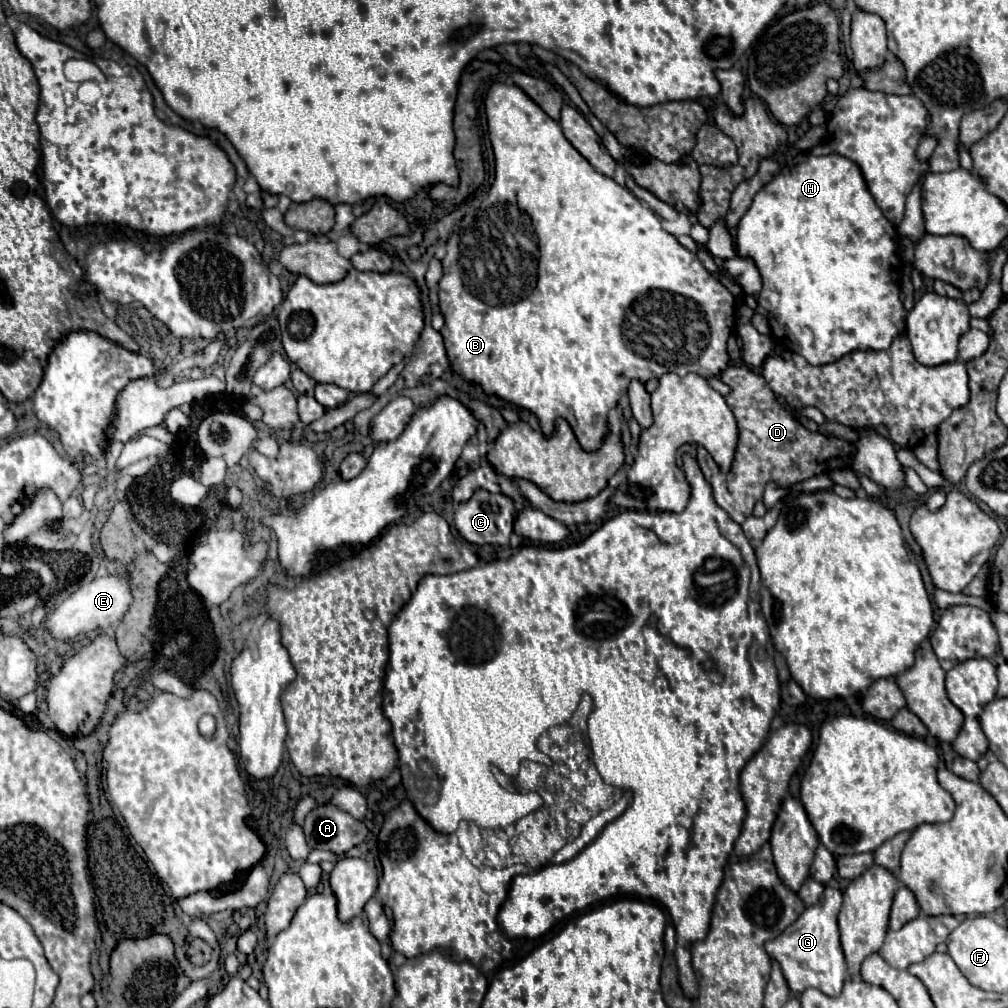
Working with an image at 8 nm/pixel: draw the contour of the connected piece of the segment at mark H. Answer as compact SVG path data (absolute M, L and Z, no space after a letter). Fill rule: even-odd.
M798 153L792 161L784 165L778 175L760 189L760 193L754 197L750 209L744 213L744 217L738 223L736 233L736 253L740 257L748 257L756 263L760 277L762 277L762 291L758 295L758 307L762 307L768 315L772 335L792 353L802 355L810 365L828 365L838 361L840 357L856 351L856 349L888 349L892 345L892 339L904 333L906 325L906 309L900 301L900 275L898 275L898 263L900 257L896 255L896 243L894 243L896 229L894 225L882 215L880 207L876 205L874 197L870 195L866 181L862 177L862 171L856 163L850 159L832 153L832 155L815 156L811 153Z

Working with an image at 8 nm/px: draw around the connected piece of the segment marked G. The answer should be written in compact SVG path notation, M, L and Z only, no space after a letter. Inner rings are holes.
M826 887L822 899L804 909L804 913L786 927L776 939L766 941L766 951L780 963L788 987L792 993L802 993L808 987L816 987L826 995L838 995L842 983L848 977L846 961L840 947L840 933L838 933L838 913L842 907L842 893L840 889Z

